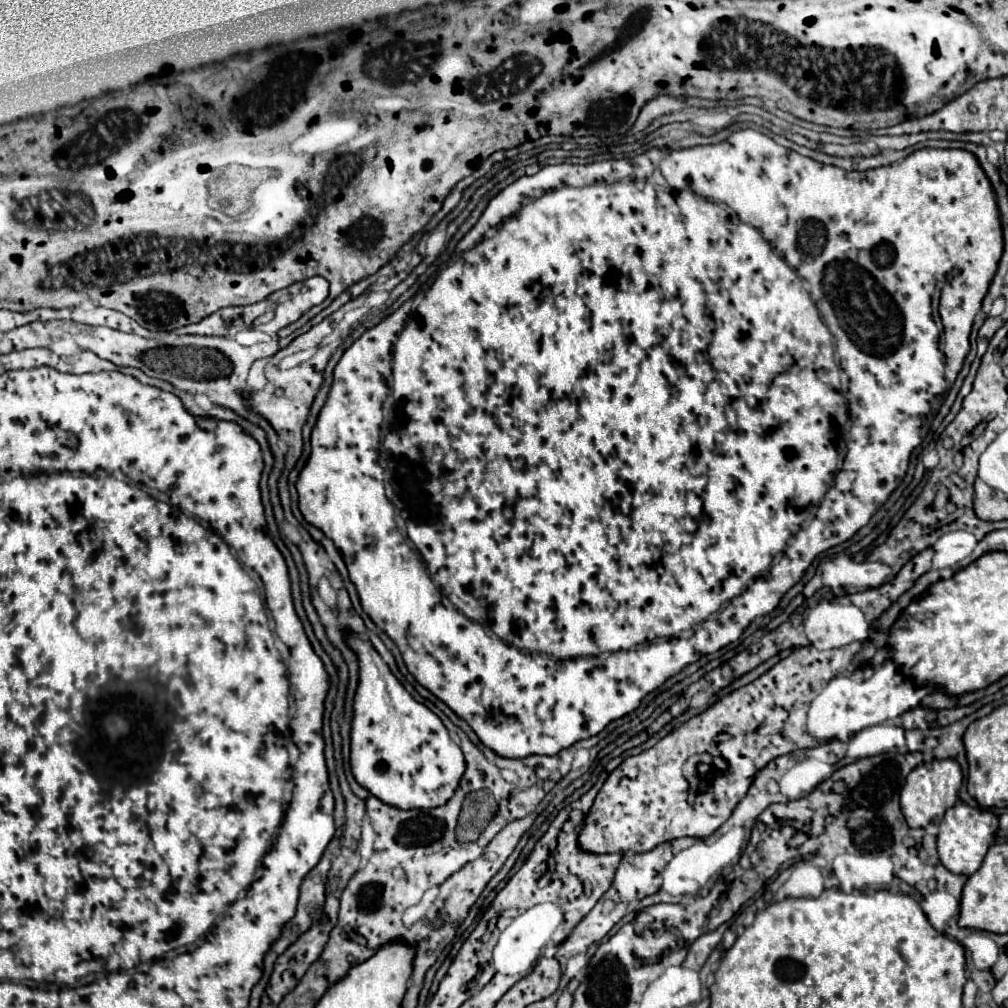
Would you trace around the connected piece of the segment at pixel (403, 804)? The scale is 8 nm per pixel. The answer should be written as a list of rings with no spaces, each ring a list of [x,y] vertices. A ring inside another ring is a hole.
[[[347,634],[345,642],[357,654],[359,662],[359,684],[355,690],[353,722],[351,722],[351,772],[355,780],[381,802],[401,810],[443,806],[455,794],[459,780],[465,772],[465,758],[461,748],[451,740],[439,716],[433,714],[421,702],[417,702],[403,688],[403,684],[393,676],[393,672],[389,670],[389,666],[383,662],[383,658],[371,646],[369,640],[363,640],[357,634]]]

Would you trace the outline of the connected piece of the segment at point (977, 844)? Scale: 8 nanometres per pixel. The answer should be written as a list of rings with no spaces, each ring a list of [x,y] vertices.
[[[957,802],[953,808],[949,808],[945,812],[945,816],[939,824],[937,848],[939,848],[941,864],[955,874],[971,876],[983,864],[983,856],[987,854],[987,850],[995,838],[997,828],[999,828],[999,822],[997,822],[997,816],[993,812],[971,808],[965,802]]]

